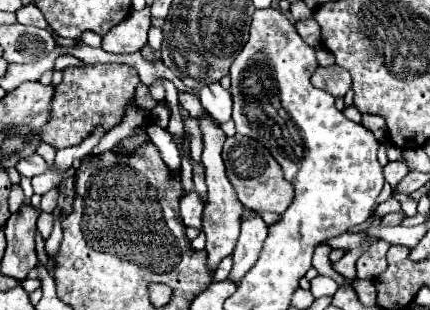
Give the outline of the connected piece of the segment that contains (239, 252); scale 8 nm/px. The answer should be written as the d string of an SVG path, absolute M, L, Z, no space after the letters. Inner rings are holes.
M249 215L241 221L241 237L233 251L235 263L229 275L231 281L243 279L243 275L255 265L255 259L259 257L265 237L267 237L267 225L259 215Z

